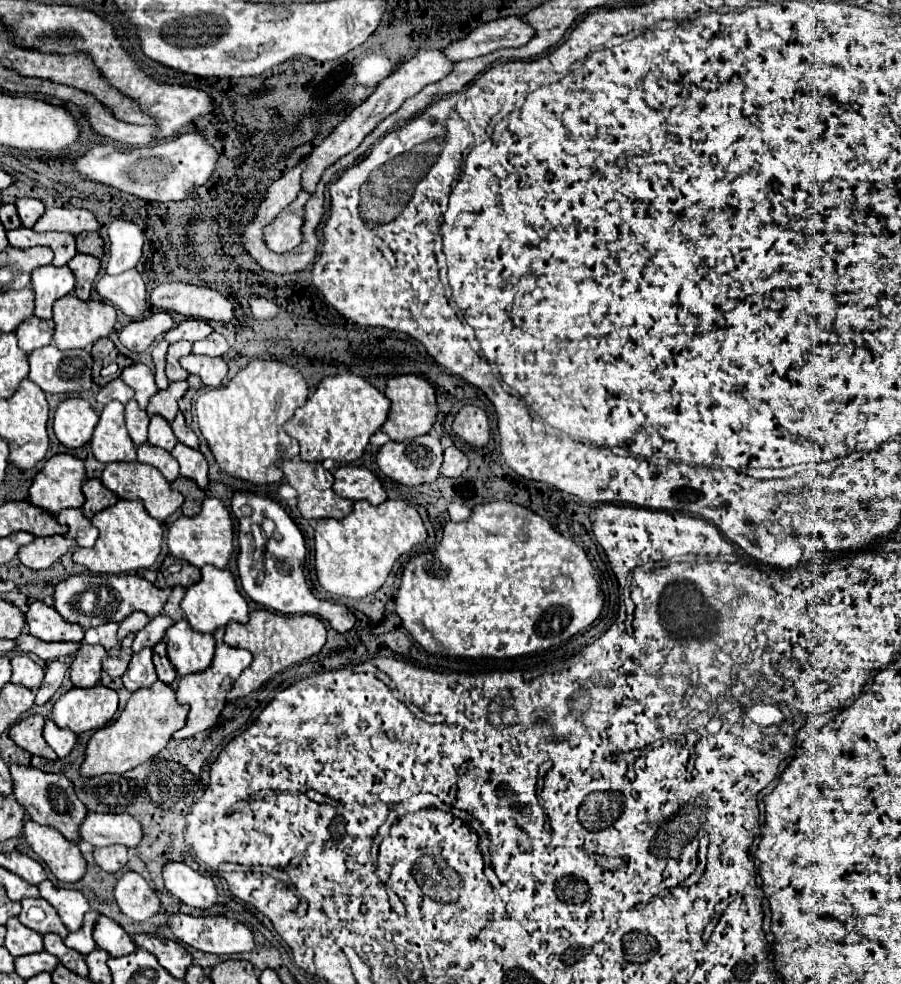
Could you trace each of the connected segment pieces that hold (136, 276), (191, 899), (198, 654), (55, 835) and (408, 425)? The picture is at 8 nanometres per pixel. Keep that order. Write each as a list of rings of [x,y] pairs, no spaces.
[[[127,270],[117,276],[101,276],[97,282],[99,296],[113,304],[115,308],[121,308],[127,316],[133,320],[139,320],[149,310],[147,306],[147,288],[143,282],[143,276],[137,270]]]
[[[167,862],[163,866],[165,888],[191,908],[209,908],[217,902],[217,888],[209,876],[191,870],[183,862]]]
[[[179,620],[165,636],[167,656],[181,678],[187,674],[205,672],[205,668],[211,666],[215,654],[213,634],[199,634],[191,630],[187,620]]]
[[[33,820],[23,824],[23,836],[33,852],[49,866],[49,870],[61,882],[77,882],[87,868],[75,842],[67,842],[57,830],[41,826]]]
[[[415,374],[395,376],[395,378],[391,378],[387,382],[385,396],[391,400],[391,412],[389,412],[387,422],[381,426],[381,430],[393,442],[403,442],[407,438],[423,436],[433,428],[435,416],[437,416],[437,400],[435,400],[435,390],[427,380],[423,380],[423,378],[415,376]]]

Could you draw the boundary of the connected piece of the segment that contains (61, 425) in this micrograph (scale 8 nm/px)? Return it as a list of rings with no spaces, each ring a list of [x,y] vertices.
[[[67,398],[57,406],[57,412],[53,416],[53,430],[61,444],[77,448],[89,442],[97,420],[99,416],[87,400]]]

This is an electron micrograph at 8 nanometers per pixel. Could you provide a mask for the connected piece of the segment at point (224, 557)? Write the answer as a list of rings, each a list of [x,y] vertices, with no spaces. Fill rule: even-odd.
[[[205,498],[201,512],[197,516],[181,516],[169,526],[167,534],[169,554],[177,560],[185,560],[197,568],[211,564],[215,568],[225,568],[233,554],[233,520],[229,510],[219,498]]]

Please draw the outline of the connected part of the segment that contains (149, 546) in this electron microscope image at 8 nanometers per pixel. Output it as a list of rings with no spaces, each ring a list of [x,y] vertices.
[[[119,500],[111,508],[97,512],[91,522],[99,528],[99,538],[89,550],[75,550],[73,562],[87,566],[93,574],[129,574],[155,564],[161,552],[163,530],[159,520],[145,512],[141,500]]]

